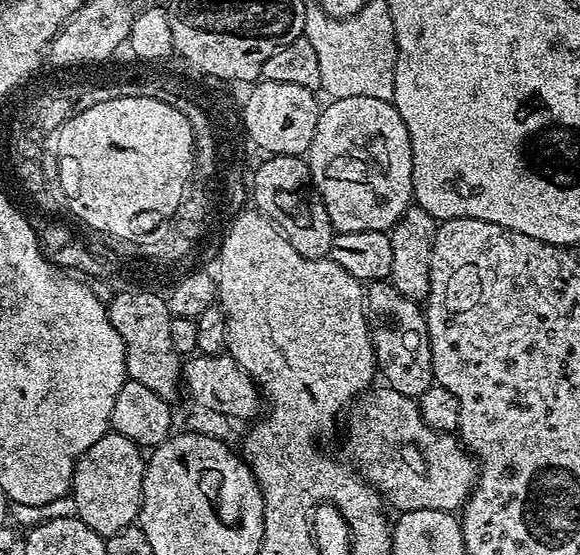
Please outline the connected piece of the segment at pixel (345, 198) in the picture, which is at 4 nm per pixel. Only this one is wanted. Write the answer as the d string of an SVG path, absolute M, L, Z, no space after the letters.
M341 97L327 104L319 112L317 133L313 133L313 145L309 145L305 156L311 186L325 205L336 232L390 232L412 206L415 194L409 129L405 129L394 102Z

